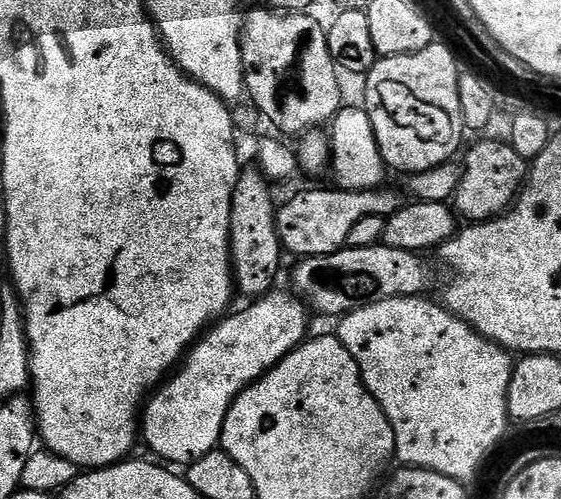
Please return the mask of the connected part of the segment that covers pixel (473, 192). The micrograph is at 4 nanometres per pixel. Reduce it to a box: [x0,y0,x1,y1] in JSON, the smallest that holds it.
[452,140,528,223]

